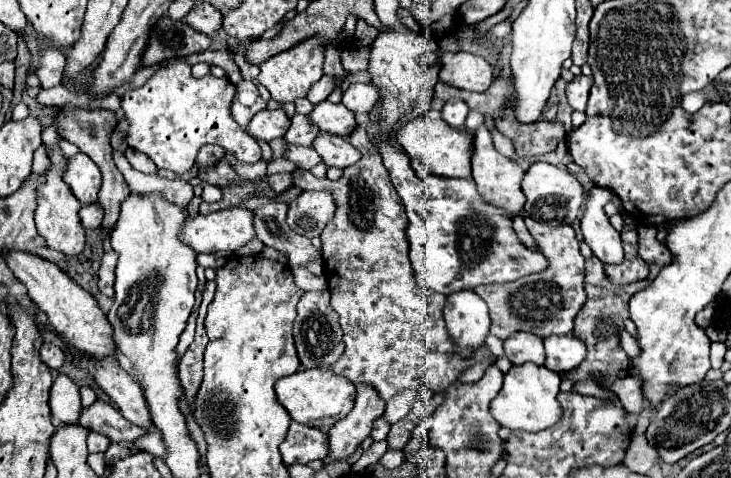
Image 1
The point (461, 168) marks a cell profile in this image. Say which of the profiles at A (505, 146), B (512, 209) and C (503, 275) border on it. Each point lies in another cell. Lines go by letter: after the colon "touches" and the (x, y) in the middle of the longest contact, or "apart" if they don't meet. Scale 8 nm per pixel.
A: apart
B: touches (471, 155)
C: touches (431, 174)

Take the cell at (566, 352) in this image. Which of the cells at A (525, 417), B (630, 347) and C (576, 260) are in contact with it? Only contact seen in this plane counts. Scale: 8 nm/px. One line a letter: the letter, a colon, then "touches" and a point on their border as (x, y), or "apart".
A: touches (551, 369)
B: apart
C: touches (557, 334)

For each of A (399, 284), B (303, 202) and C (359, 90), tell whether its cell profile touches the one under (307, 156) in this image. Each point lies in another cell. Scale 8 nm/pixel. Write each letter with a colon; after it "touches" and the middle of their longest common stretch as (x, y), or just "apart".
A: touches (303, 168)
B: apart
C: apart

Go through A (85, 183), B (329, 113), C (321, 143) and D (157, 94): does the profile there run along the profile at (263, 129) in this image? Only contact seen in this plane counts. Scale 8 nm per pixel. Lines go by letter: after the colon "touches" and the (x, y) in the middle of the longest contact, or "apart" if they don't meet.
A: apart
B: apart
C: apart
D: touches (250, 135)

